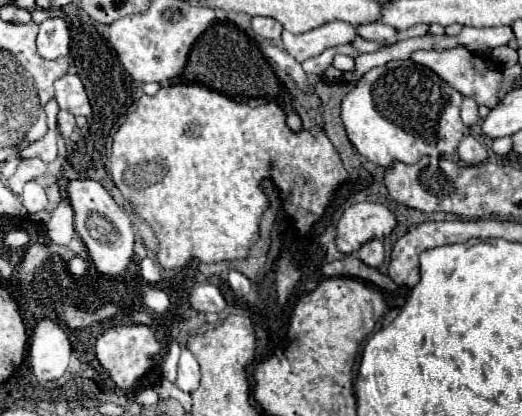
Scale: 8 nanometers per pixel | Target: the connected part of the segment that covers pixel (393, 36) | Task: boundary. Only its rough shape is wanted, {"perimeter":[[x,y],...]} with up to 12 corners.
{"perimeter":[[385,23],[359,25],[359,37],[397,43],[429,33],[427,25],[397,31]]}

